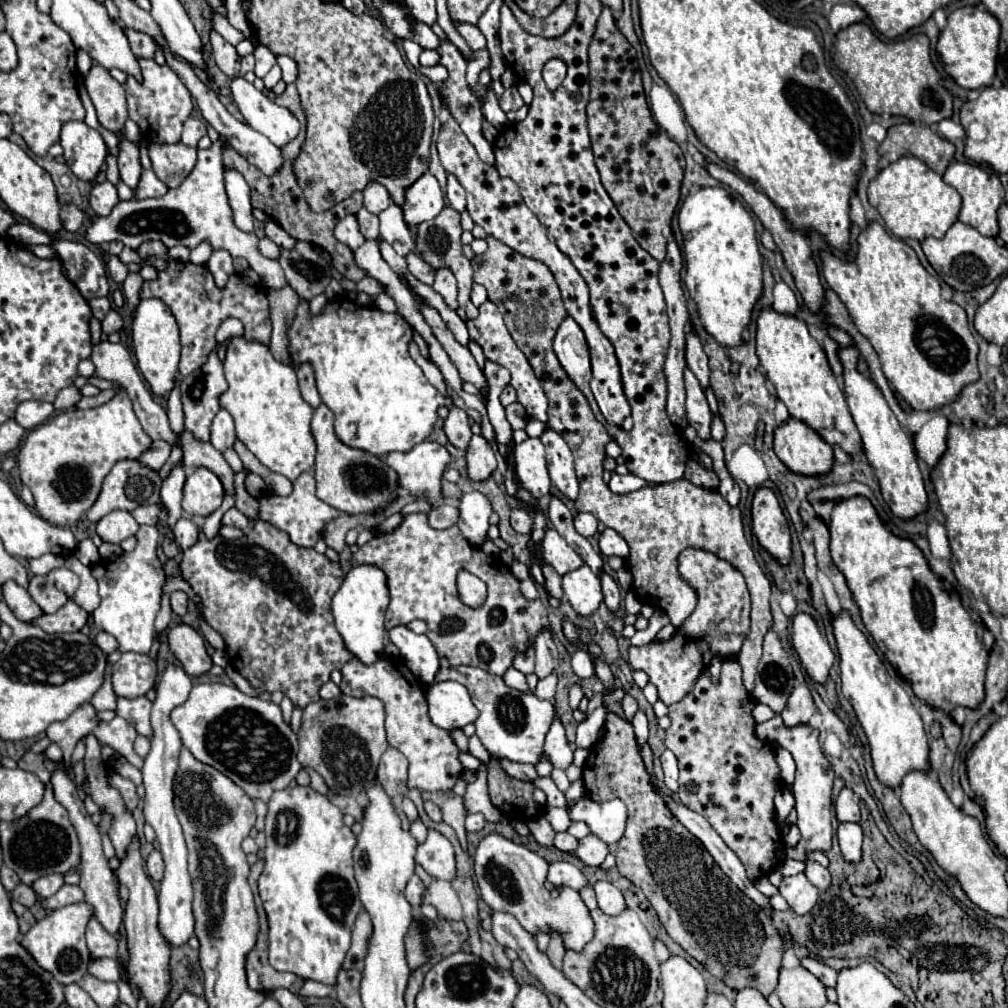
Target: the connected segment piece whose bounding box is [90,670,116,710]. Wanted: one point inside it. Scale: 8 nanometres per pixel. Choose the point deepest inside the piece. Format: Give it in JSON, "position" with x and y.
{"position":[105,699]}

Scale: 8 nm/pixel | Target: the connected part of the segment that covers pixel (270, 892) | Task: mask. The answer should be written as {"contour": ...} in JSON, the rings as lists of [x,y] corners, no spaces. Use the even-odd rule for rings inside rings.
{"contour":[[[284,788],[272,794],[266,814],[266,848],[264,872],[258,878],[260,898],[268,916],[268,962],[280,972],[292,972],[300,978],[336,986],[336,976],[342,970],[344,956],[350,948],[354,926],[354,896],[356,916],[362,910],[358,886],[352,870],[352,850],[356,848],[356,834],[344,824],[344,814],[320,792],[312,788]]]}

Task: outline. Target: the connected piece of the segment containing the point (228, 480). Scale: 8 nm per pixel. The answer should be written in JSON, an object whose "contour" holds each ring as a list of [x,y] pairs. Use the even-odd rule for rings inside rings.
{"contour":[[[184,432],[180,436],[180,444],[182,444],[182,450],[184,450],[184,466],[204,466],[204,468],[212,470],[220,478],[226,494],[236,496],[236,492],[234,492],[234,472],[228,466],[228,462],[224,460],[222,452],[218,452],[210,442],[194,440],[192,434],[188,434],[188,432]]]}

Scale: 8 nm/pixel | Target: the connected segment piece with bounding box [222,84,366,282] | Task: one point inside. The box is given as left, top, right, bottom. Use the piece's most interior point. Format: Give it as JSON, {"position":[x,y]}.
{"position":[279,196]}

